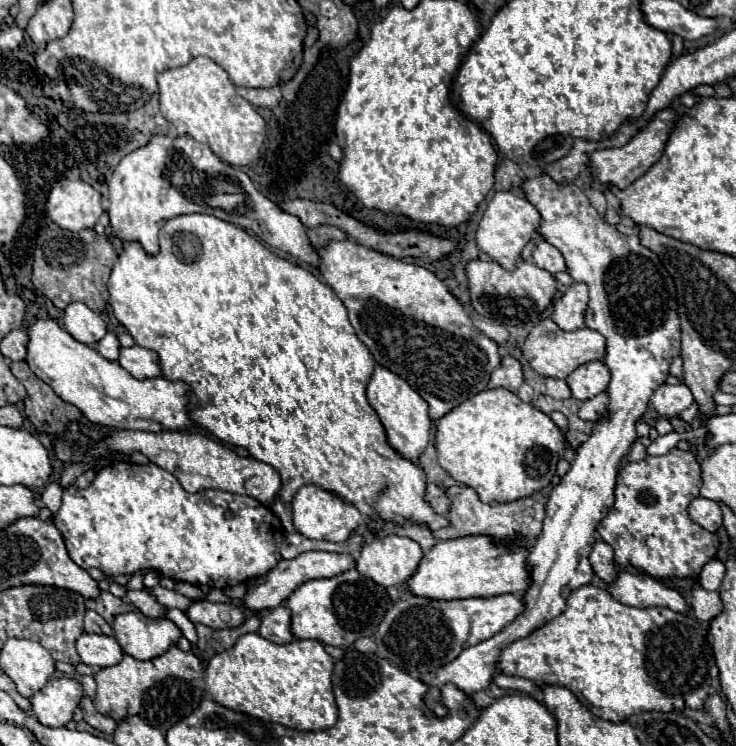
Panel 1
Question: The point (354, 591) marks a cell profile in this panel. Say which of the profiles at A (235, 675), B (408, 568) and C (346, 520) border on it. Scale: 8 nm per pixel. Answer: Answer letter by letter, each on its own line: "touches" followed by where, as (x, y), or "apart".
A: touches (312, 639)
B: touches (370, 578)
C: apart

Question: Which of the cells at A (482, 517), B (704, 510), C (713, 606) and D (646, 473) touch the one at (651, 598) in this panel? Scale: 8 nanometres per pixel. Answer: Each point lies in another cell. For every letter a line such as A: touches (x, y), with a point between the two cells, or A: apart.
A: apart
B: apart
C: touches (688, 604)
D: touches (651, 575)

